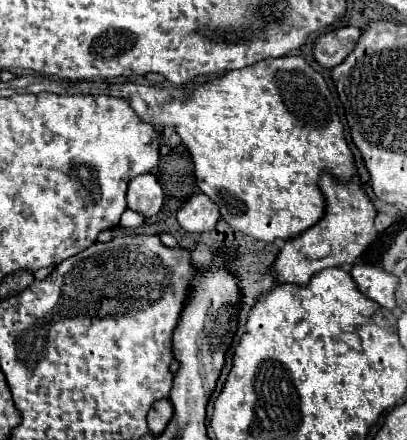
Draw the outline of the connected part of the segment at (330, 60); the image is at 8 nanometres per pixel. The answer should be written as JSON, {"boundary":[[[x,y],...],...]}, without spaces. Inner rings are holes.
{"boundary":[[[346,25],[340,29],[328,31],[326,35],[320,35],[312,45],[314,61],[324,69],[336,67],[354,49],[358,37],[360,37],[360,29],[352,27],[352,25]]]}

